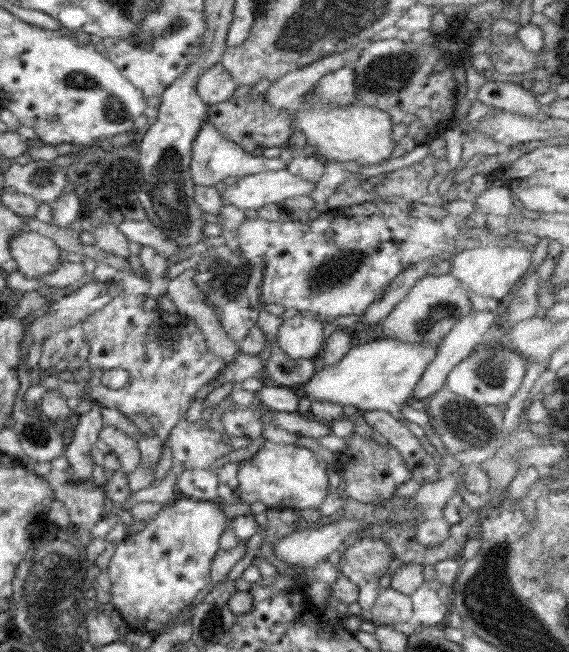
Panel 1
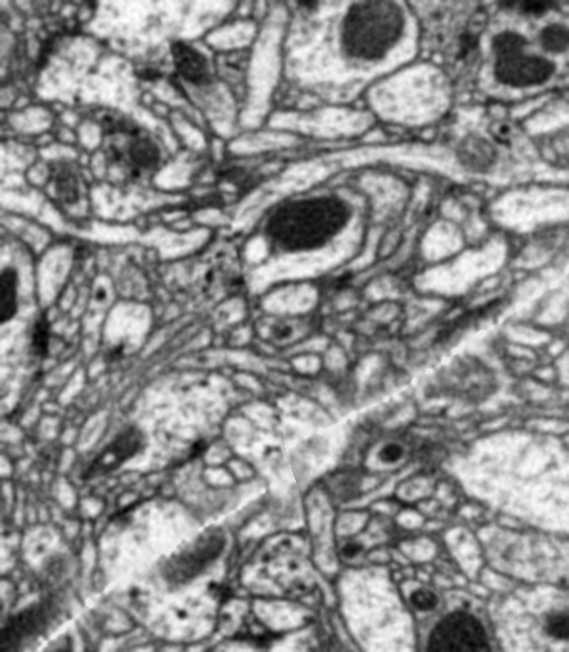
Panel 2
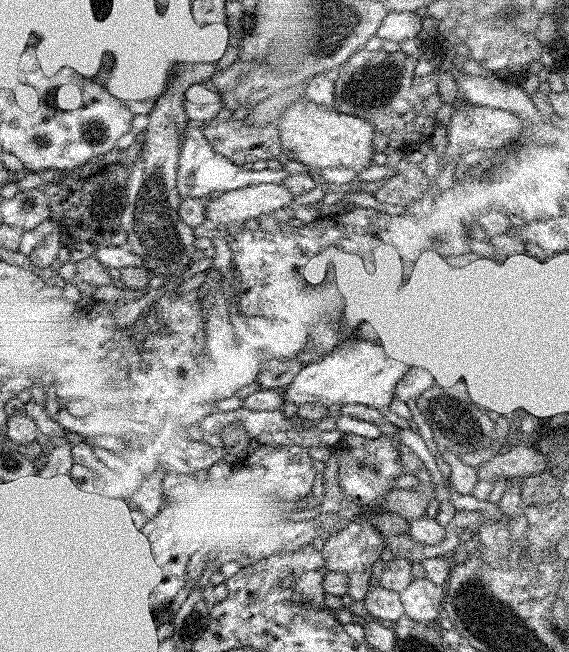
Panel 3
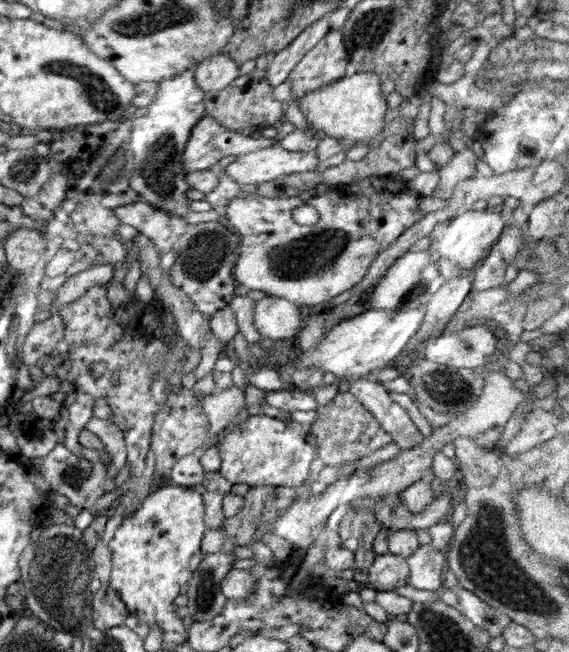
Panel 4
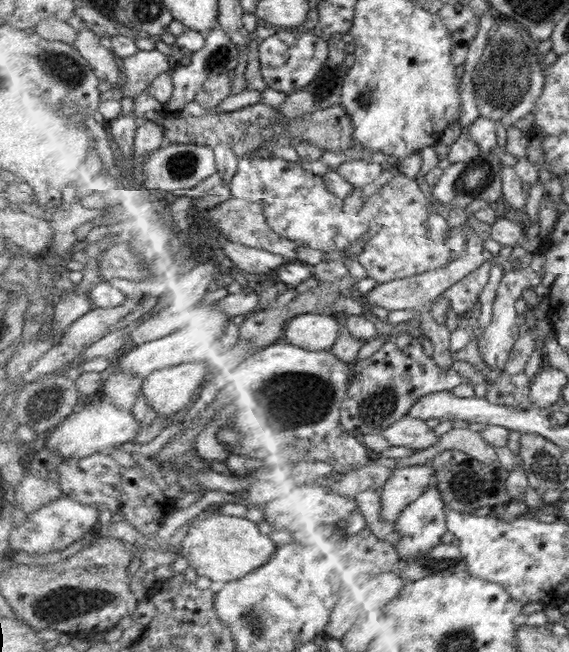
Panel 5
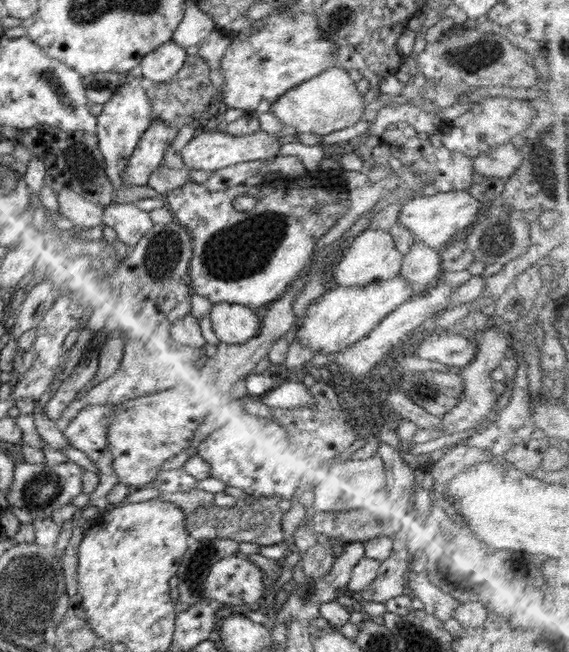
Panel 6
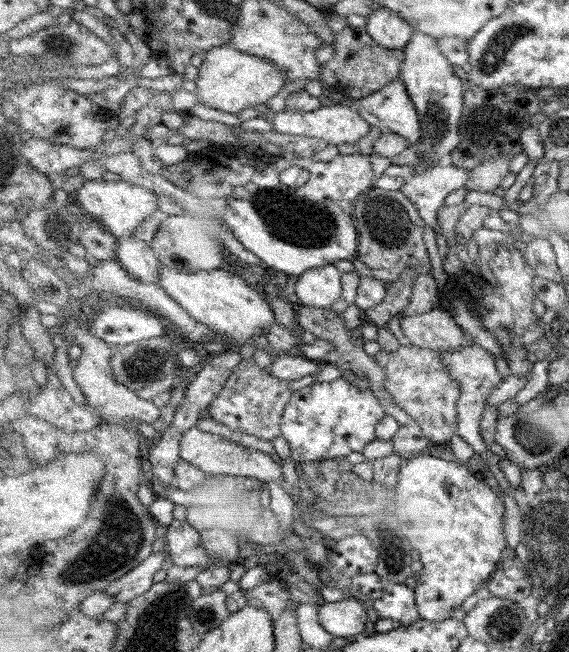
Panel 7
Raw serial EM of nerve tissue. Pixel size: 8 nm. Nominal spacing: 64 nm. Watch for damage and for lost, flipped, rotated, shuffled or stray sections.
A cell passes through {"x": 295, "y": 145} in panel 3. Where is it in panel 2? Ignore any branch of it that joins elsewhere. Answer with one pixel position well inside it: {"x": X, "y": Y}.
{"x": 419, "y": 96}

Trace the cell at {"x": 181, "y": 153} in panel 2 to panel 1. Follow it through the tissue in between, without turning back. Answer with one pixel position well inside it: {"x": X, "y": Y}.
{"x": 214, "y": 158}

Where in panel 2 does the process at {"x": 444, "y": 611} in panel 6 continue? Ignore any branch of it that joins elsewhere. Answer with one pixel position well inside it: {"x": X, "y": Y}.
{"x": 460, "y": 542}

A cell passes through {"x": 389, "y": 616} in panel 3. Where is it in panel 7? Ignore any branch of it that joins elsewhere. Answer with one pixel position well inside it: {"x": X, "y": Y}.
{"x": 222, "y": 548}

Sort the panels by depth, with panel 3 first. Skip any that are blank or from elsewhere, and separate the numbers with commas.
3, 1, 4, 7, 6, 5, 2

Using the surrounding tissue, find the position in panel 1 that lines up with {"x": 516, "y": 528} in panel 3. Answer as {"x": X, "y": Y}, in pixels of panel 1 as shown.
{"x": 528, "y": 520}

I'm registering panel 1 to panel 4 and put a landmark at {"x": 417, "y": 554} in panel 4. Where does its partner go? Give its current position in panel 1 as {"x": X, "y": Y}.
{"x": 420, "y": 590}

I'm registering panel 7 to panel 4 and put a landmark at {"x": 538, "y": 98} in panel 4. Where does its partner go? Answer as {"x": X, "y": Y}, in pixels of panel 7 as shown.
{"x": 49, "y": 86}

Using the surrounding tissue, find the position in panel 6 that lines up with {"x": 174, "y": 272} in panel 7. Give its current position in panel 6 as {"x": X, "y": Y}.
{"x": 381, "y": 290}

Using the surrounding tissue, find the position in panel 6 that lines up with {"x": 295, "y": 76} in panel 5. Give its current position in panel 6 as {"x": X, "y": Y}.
{"x": 231, "y": 566}

